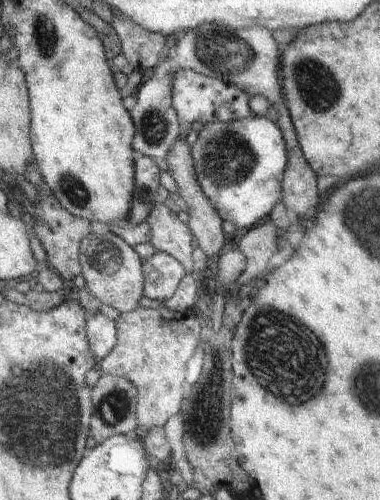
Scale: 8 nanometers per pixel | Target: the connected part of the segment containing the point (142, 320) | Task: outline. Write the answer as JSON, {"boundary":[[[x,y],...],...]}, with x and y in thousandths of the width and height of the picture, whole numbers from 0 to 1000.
{"boundary":[[[437,612],[413,616],[355,614],[353,622],[318,626],[308,638],[308,692],[276,716],[263,718],[261,742],[292,752],[326,752],[361,780],[363,810],[358,838],[363,854],[353,866],[382,876],[392,856],[376,852],[429,852],[450,828],[466,828],[482,804],[482,764],[487,764],[487,728],[508,712],[524,680],[524,644],[513,636],[516,620],[458,620]]]}

